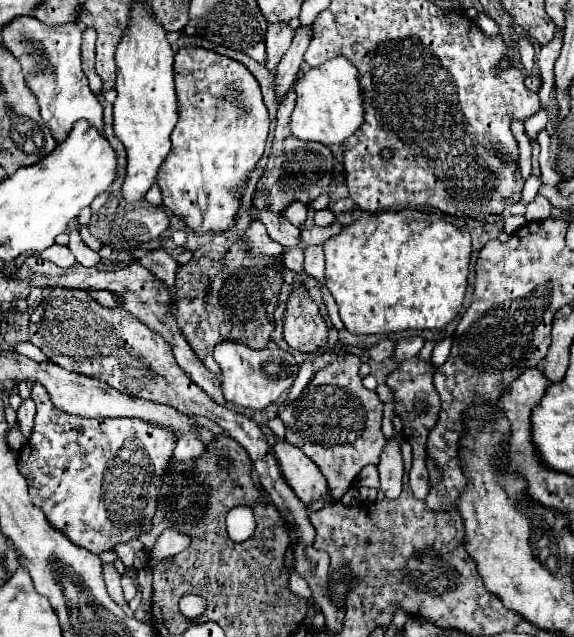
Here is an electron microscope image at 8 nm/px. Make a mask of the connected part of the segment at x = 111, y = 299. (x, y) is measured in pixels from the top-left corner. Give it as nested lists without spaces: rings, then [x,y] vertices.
[[[88,288],[88,294],[100,304],[100,306],[106,306],[106,308],[114,308],[114,306],[124,306],[124,302],[110,290],[94,290],[94,288]]]

